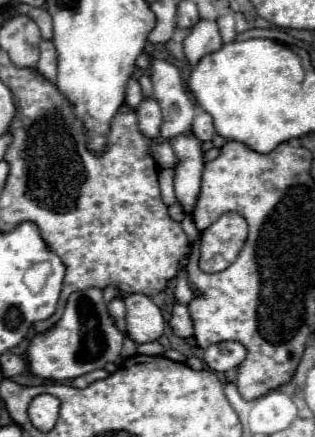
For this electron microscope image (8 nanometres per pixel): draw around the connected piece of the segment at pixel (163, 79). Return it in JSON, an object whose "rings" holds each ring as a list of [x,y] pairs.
{"rings":[[[152,59],[150,67],[152,95],[162,109],[160,135],[164,139],[172,139],[176,135],[190,133],[196,105],[180,77],[178,67],[162,59]]]}

